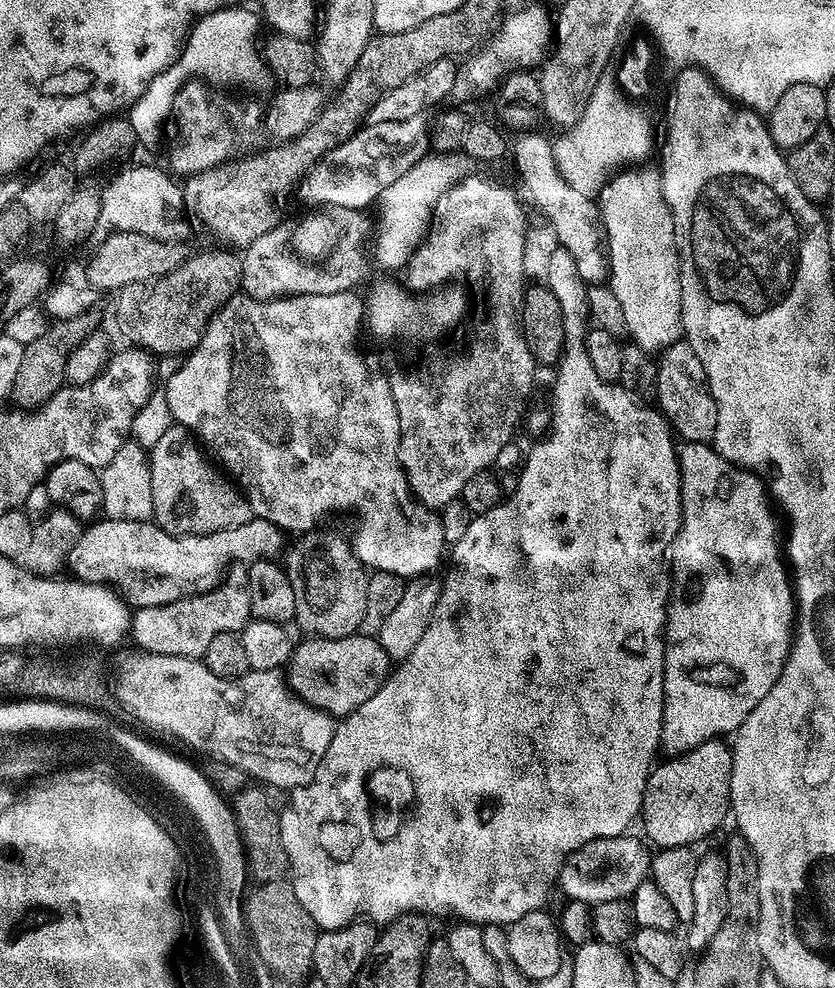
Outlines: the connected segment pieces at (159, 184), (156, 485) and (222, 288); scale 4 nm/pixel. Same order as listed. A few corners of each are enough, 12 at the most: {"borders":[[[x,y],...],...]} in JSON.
{"borders":[[[124,168],[102,188],[101,229],[179,241],[172,182]],[[173,423],[149,449],[152,514],[176,536],[250,522],[243,492]],[[232,250],[189,255],[128,284],[116,324],[153,357],[179,357],[241,291]]]}

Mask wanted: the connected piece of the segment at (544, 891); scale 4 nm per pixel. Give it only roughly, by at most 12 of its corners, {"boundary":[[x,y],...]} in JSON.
{"boundary":[[554,371],[279,809],[317,929],[509,926],[661,747],[678,440]]}

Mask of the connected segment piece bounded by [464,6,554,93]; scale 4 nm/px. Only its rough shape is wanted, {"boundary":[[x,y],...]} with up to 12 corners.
{"boundary":[[511,11],[467,61],[469,86],[491,93],[512,72],[544,63],[554,20]]}

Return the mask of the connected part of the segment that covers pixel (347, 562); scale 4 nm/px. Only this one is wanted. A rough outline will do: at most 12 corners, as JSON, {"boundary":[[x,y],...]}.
{"boundary":[[317,526],[289,547],[295,623],[351,636],[369,573],[349,537]]}

